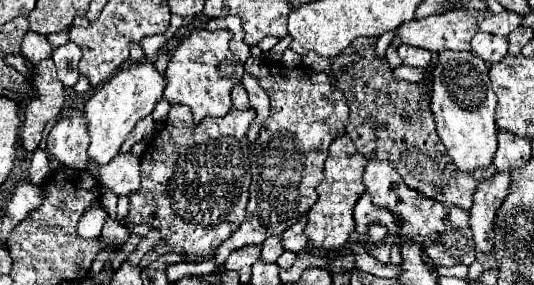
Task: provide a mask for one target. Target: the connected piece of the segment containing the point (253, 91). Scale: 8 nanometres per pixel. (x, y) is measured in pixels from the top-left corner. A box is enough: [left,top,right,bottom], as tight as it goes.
[242,74,270,144]

